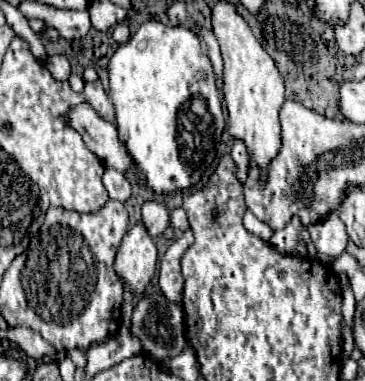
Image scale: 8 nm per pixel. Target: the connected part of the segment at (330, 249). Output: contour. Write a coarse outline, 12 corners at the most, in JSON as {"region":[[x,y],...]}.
{"region":[[338,213],[308,231],[318,261],[346,251],[348,235]]}

